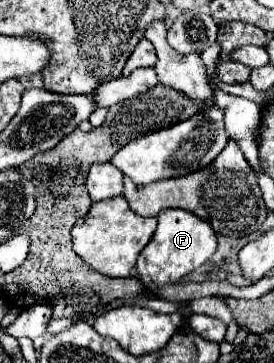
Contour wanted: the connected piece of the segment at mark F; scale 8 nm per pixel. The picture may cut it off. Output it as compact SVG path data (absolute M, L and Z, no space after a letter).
M166 209L158 213L156 219L158 219L158 227L136 263L136 271L142 283L150 283L150 281L154 281L156 285L176 283L214 255L216 231L206 221L198 219L194 213L182 209Z

